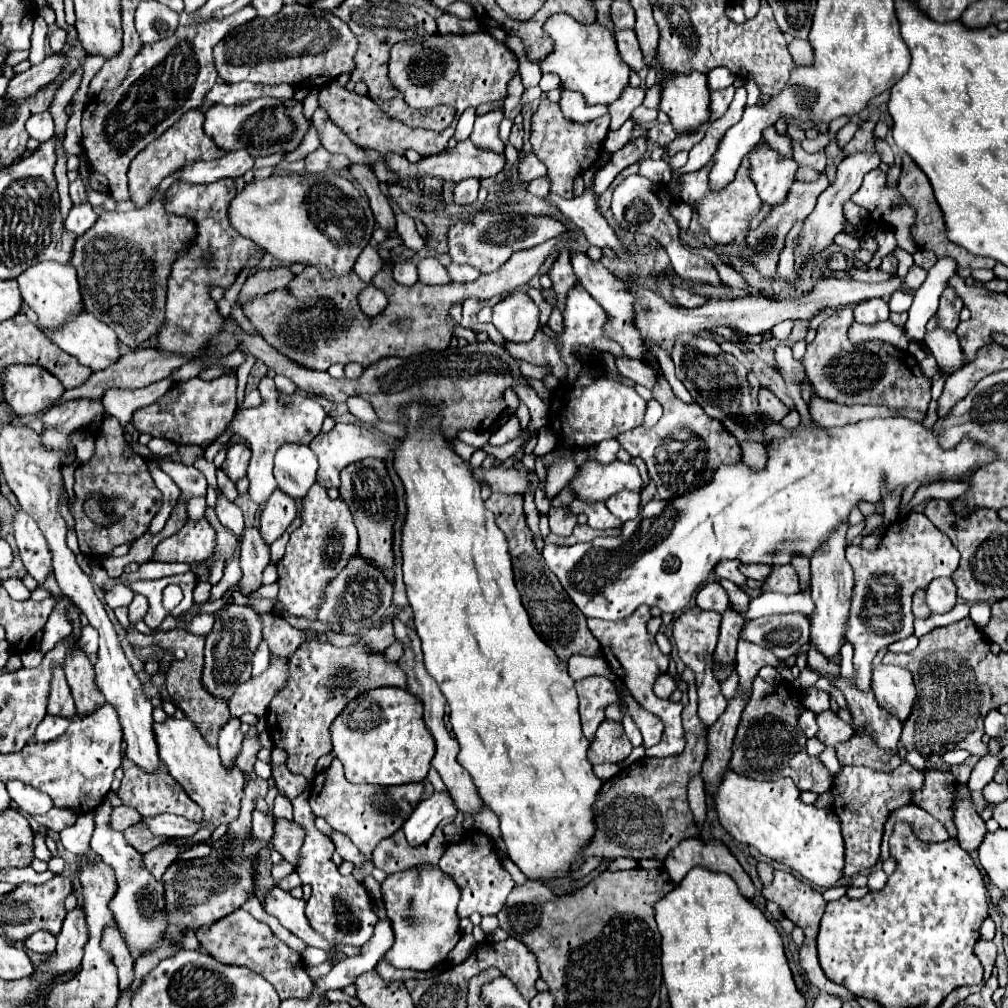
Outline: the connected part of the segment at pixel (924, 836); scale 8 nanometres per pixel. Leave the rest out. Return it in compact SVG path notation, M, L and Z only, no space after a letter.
M909 804L897 812L893 812L893 816L889 816L889 820L885 822L885 834L883 834L883 844L881 844L881 860L887 860L890 857L889 836L895 828L895 824L899 822L907 822L913 828L913 834L919 840L925 842L943 842L947 840L947 830L943 828L941 822L937 822L931 814L927 814L925 810L921 810L915 804Z

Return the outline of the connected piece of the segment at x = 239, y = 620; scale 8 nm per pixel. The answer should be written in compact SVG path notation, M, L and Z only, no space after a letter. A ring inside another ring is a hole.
M229 604L229 608L221 608L219 612L215 612L213 630L207 634L205 642L205 670L203 670L205 688L215 696L225 696L225 698L233 696L233 688L251 678L251 658L259 644L261 644L261 614L257 610L253 610L251 606Z

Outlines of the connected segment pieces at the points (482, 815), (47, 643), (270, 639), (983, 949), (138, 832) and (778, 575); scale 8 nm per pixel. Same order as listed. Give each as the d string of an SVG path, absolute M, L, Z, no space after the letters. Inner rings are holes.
M481 806L481 810L473 814L473 822L475 822L475 828L483 830L485 834L489 834L493 838L501 838L499 836L499 820L487 806Z
M65 598L61 602L63 602L63 608L55 606L45 628L43 628L43 640L41 640L41 652L43 654L53 650L65 636L71 634L71 624L65 620L65 608L71 604L71 600Z
M263 614L263 640L269 646L271 658L287 660L305 640L305 634L287 624L279 614Z
M979 940L975 944L975 956L981 960L983 968L985 968L985 978L983 978L983 984L985 980L991 976L991 970L993 970L993 964L995 964L995 956L997 956L997 946L993 942L987 942L987 940Z
M133 824L133 826L129 826L129 828L123 832L123 836L125 836L125 840L127 840L137 852L141 852L141 854L147 854L149 850L157 848L157 846L165 840L165 836L153 836L143 824Z
M791 564L773 570L773 576L763 582L761 592L781 592L781 594L797 594L799 592L799 578Z

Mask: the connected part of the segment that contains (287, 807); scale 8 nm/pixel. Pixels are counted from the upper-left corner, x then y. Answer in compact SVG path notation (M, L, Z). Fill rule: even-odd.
M278 794L275 798L272 812L275 818L293 820L293 806L283 795Z

